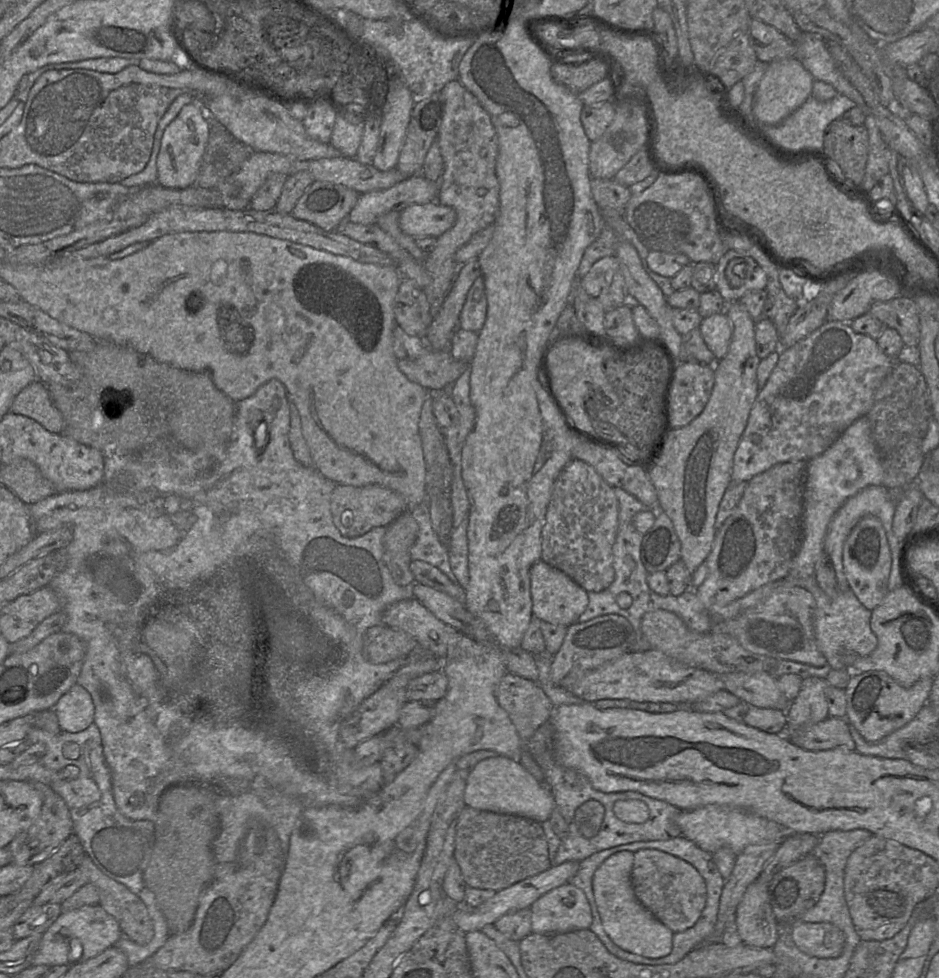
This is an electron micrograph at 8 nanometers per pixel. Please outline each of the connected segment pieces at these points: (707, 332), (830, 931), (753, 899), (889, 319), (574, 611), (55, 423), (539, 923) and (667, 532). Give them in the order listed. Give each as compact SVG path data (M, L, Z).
M725 312L703 318L700 323L703 340L716 361L725 357L732 340L732 327Z
M799 919L791 923L789 930L797 948L809 955L835 958L843 951L844 935L830 922L805 922Z
M755 880L745 887L736 905L734 919L742 943L772 948L779 927L770 905L768 884Z
M913 292L889 301L875 302L868 312L885 327L898 331L906 347L916 348L920 341L920 318Z
M541 559L530 569L532 613L539 620L569 626L575 623L588 605L588 594L567 574Z
M38 379L14 398L9 411L36 421L51 433L64 432L64 418L54 405L46 385Z
M570 881L539 897L530 910L531 933L582 930L592 923L591 907L584 892Z
M659 510L654 524L643 535L640 557L648 573L666 571L681 558L680 539L663 510Z

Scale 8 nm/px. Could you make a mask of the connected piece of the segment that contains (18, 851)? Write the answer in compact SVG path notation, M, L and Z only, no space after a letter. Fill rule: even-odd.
M52 791L44 798L37 820L8 844L7 847L12 854L12 863L19 866L35 866L45 861L73 832L73 821L66 803L60 795Z

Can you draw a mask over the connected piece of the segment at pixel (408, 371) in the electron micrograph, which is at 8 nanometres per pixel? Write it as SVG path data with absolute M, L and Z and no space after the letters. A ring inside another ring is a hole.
M427 349L416 359L398 359L397 364L410 381L427 390L437 391L450 386L469 363L456 360L449 350Z

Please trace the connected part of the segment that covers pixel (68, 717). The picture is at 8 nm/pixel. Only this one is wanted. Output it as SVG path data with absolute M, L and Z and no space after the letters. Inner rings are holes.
M72 686L53 707L62 730L76 733L94 722L94 705L89 692L82 686Z

